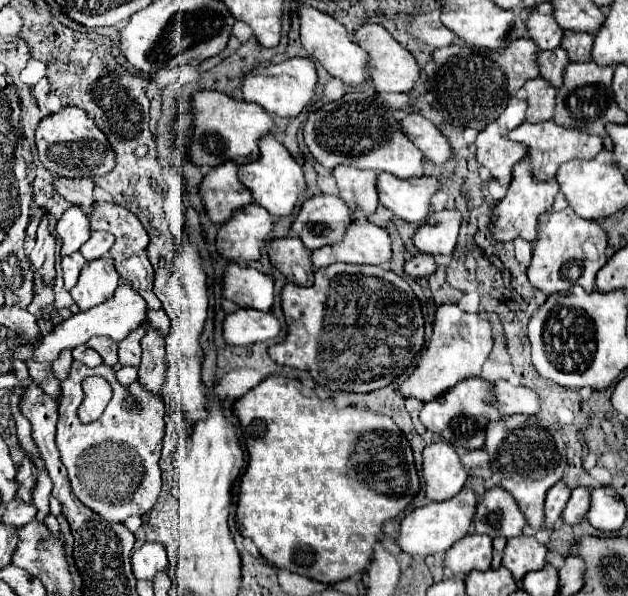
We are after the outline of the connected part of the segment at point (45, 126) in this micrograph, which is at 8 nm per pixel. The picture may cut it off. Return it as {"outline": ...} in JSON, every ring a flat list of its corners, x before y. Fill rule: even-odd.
{"outline":[[64,106,60,112,50,114,38,122,36,146,40,162,54,174,66,178,92,178,108,174,114,166,114,150,106,142,106,136,94,126,94,120,80,108]]}

